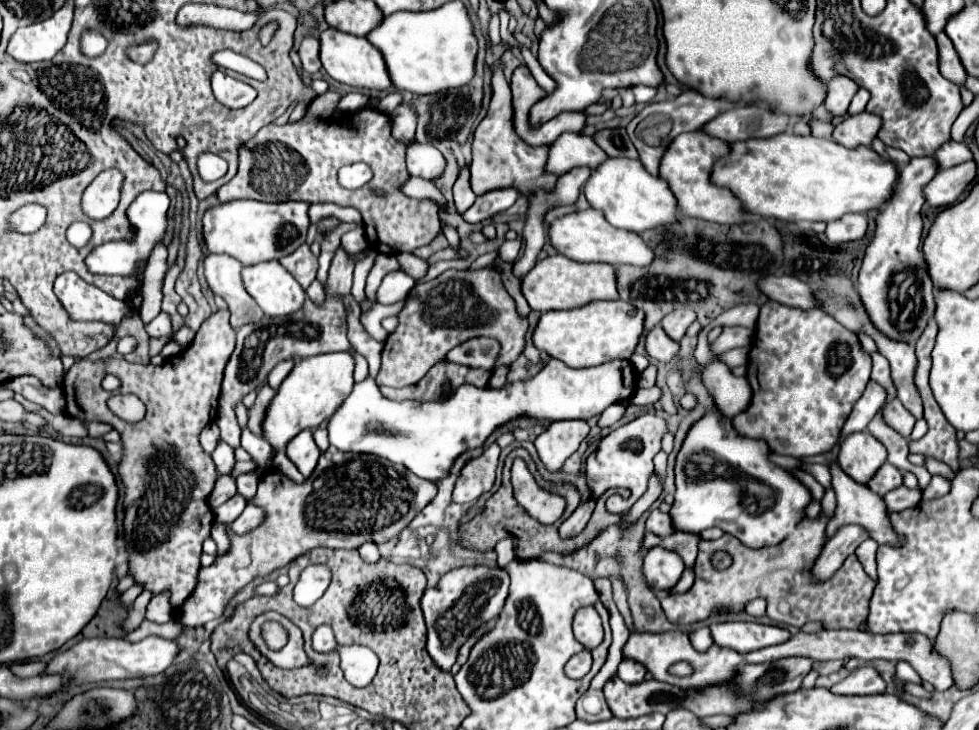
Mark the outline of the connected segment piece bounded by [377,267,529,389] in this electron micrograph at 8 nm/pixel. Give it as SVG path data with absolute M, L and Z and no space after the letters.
M449 269L433 281L417 283L405 307L399 313L399 327L385 341L381 369L377 373L377 383L387 387L407 387L415 385L435 363L457 347L461 341L473 337L493 337L499 341L501 351L493 369L501 365L511 365L523 351L527 319L521 319L515 311L511 295L505 291L499 271L495 269Z

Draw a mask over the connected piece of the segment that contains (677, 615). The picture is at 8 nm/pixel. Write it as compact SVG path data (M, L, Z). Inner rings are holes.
M827 515L811 521L805 517L789 539L781 541L777 547L765 547L761 551L747 549L733 535L723 535L717 541L699 541L699 557L695 565L695 583L689 591L681 595L669 595L661 599L661 607L673 623L695 623L715 615L719 607L733 607L741 613L751 599L767 599L767 615L775 623L789 627L801 627L807 621L821 621L823 629L859 629L869 615L869 599L873 595L873 579L869 579L855 555L847 557L843 567L825 583L811 583L809 569L813 567L817 555L825 545L825 525ZM715 551L727 551L733 557L733 565L725 571L717 571L711 565L711 555Z

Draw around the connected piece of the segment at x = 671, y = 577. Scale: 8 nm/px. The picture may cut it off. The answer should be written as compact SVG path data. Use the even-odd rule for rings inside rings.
M653 547L643 557L643 575L651 589L671 589L683 573L683 559L665 547Z

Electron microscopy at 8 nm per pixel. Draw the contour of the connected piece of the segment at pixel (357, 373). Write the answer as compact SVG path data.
M353 351L353 357L355 357L355 371L353 371L353 377L355 377L355 381L359 381L359 379L365 379L365 375L369 375L365 357L363 357L363 355L359 355L357 351Z

